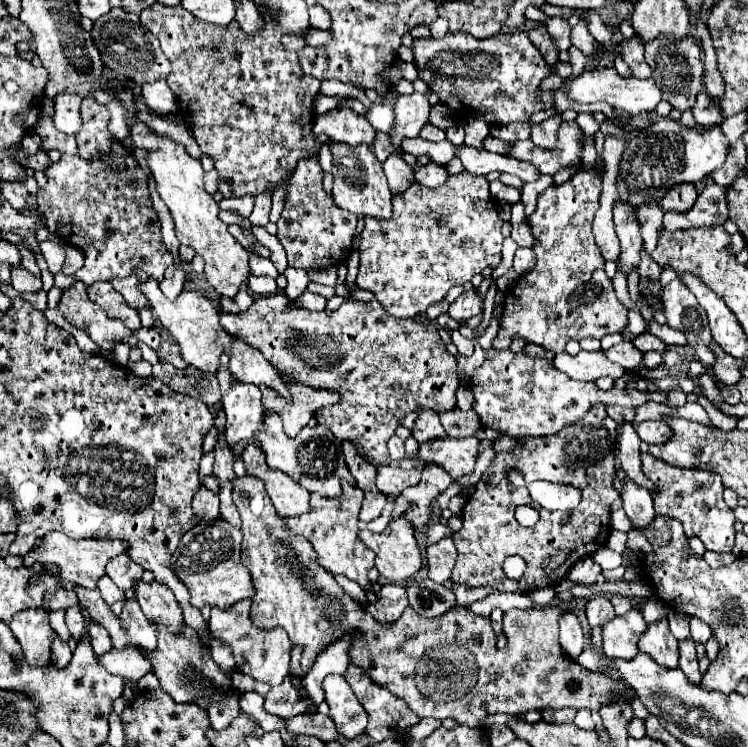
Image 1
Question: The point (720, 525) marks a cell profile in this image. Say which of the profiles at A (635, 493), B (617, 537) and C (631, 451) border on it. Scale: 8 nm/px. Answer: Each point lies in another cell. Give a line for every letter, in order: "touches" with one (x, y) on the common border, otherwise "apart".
A: touches (653, 506)
B: apart
C: touches (647, 476)

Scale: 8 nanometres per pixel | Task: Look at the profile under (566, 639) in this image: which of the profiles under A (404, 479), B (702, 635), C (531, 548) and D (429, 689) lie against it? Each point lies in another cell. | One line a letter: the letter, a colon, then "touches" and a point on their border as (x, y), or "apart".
A: apart
B: apart
C: apart
D: touches (559, 640)

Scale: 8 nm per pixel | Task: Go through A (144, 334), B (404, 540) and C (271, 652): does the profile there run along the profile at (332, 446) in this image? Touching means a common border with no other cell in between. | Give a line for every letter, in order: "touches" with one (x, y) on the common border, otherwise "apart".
A: apart
B: apart
C: apart

